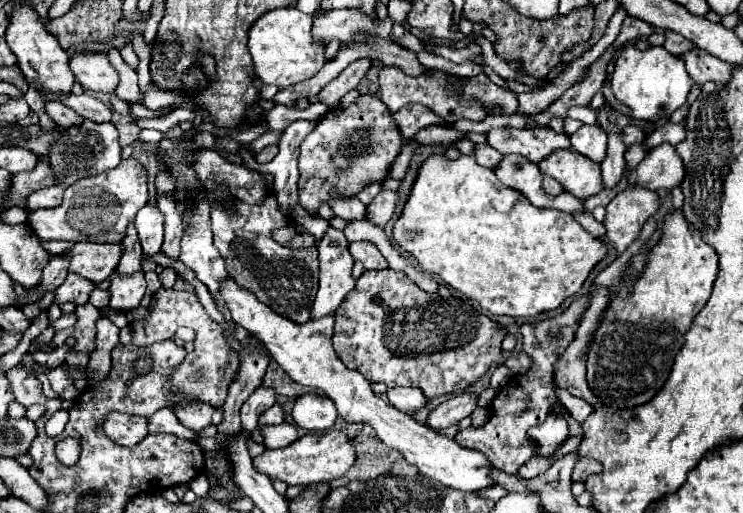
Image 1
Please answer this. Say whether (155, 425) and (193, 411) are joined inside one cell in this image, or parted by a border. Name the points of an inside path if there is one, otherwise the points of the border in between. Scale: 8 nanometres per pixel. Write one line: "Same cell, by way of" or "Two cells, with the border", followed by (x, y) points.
Two cells, with the border (170, 406), (174, 418), (178, 419), (178, 422), (181, 425), (183, 425), (183, 427), (189, 428), (191, 431), (198, 433)

